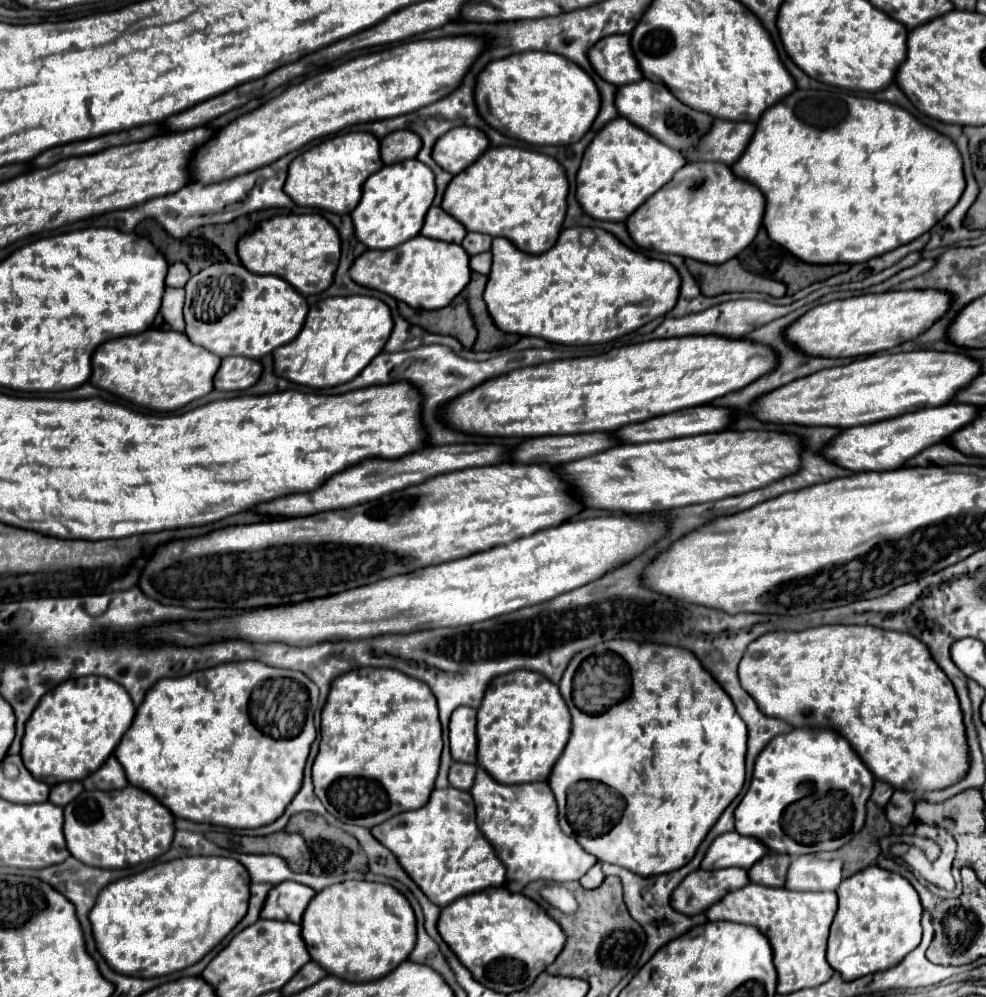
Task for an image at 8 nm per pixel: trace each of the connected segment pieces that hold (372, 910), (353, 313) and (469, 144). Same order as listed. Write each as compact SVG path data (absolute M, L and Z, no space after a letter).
M343 881L319 891L309 903L301 935L315 963L345 981L373 981L385 977L413 951L415 913L409 901L391 885L369 881Z
M367 295L353 297L327 297L311 305L305 327L287 345L273 351L275 375L307 387L333 387L351 381L361 369L383 351L393 331L389 307Z
M455 127L433 147L433 159L453 175L469 167L489 149L489 137L477 127Z

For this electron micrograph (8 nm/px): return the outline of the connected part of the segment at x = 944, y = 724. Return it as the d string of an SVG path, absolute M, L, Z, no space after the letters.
M821 625L799 633L767 633L747 647L739 663L739 679L765 715L785 719L793 727L833 727L851 743L873 777L893 789L939 791L961 781L969 771L957 693L917 637L869 625Z

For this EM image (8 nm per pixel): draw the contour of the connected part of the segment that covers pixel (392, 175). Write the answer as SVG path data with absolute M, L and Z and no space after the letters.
M419 159L385 165L373 173L363 187L359 207L351 213L355 235L367 249L393 249L419 235L427 209L435 199L435 175Z

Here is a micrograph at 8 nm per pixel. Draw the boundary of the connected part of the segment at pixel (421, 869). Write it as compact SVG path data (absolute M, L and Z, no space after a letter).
M455 787L435 789L425 807L395 815L371 831L397 855L409 877L439 907L445 907L467 893L505 883L507 869L497 857L493 845L479 831L475 823L475 803L467 791Z

